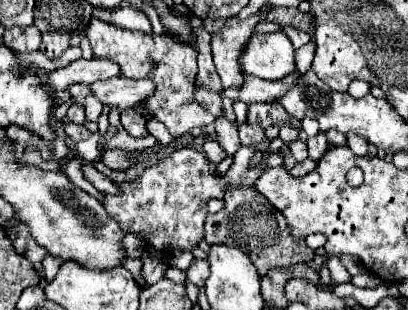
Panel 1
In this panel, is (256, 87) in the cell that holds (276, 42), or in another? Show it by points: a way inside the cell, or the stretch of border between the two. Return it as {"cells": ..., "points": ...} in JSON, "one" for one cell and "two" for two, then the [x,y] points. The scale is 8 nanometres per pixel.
{"cells":"two","points":[[245,73],[258,76],[258,78],[263,78],[264,80],[274,81],[281,80],[288,76],[288,74],[293,74],[297,71]]}

